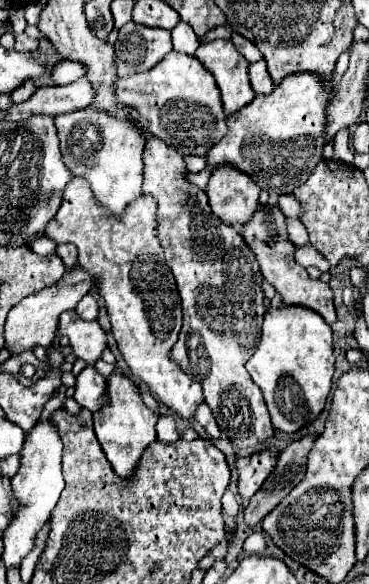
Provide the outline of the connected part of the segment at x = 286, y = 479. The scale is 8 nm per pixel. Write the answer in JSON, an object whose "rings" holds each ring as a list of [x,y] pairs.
{"rings":[[[304,437],[300,441],[290,443],[278,455],[274,471],[244,509],[246,525],[250,527],[260,525],[262,517],[266,517],[302,481],[306,473],[306,455],[312,449],[312,445],[314,437]]]}

